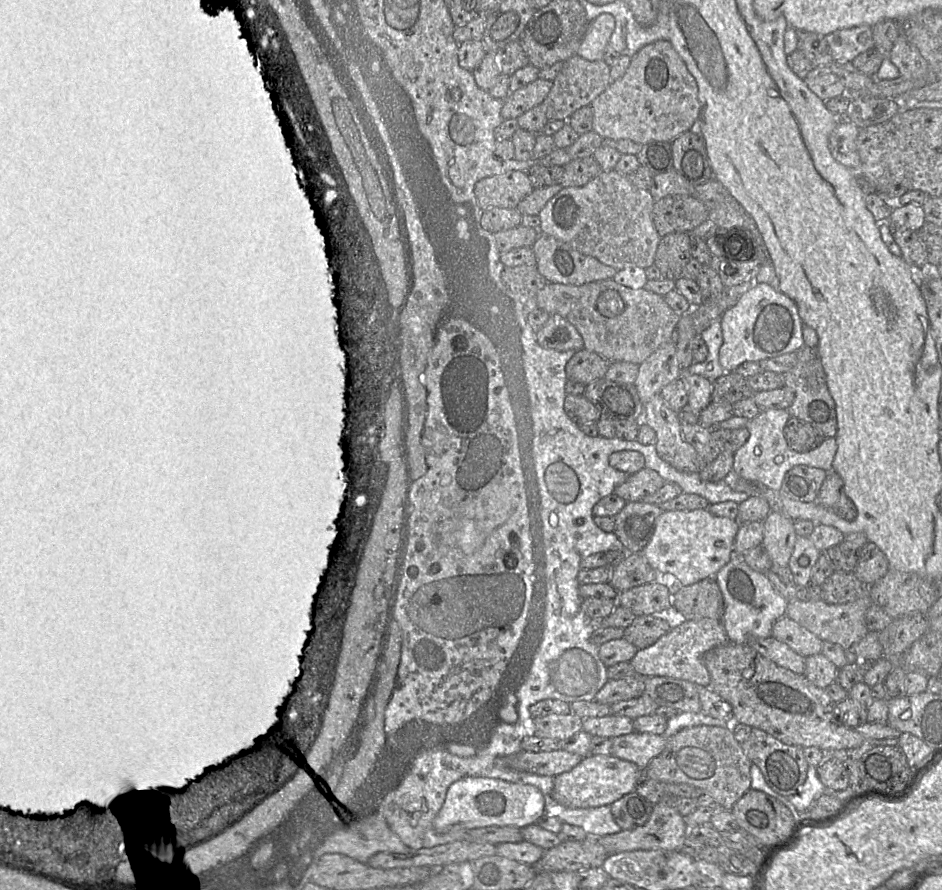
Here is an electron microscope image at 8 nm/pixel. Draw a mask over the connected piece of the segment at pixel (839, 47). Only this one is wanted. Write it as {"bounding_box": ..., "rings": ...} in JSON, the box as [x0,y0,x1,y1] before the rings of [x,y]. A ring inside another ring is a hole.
{"bounding_box":[824,25,874,62],"rings":[[[860,25],[840,29],[824,36],[829,53],[835,62],[851,62],[857,55],[874,48],[872,26]]]}

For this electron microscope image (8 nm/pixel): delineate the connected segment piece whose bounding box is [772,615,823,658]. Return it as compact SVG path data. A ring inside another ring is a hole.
M786 615L773 624L772 637L804 658L822 653L823 641Z

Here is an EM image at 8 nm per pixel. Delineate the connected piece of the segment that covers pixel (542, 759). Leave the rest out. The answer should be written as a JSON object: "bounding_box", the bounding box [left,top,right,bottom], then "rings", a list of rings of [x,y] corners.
{"bounding_box":[496,749,582,777],"rings":[[[564,749],[538,753],[521,750],[512,755],[496,758],[496,765],[531,774],[555,777],[570,771],[581,760],[582,757],[578,754]]]}

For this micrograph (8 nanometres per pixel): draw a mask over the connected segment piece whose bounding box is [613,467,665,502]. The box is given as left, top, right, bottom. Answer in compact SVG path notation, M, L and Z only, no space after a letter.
M644 467L640 471L631 474L613 493L626 502L642 501L643 498L657 492L665 483L665 480L655 471Z

